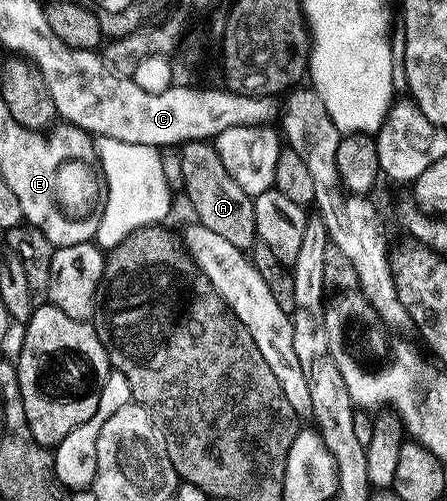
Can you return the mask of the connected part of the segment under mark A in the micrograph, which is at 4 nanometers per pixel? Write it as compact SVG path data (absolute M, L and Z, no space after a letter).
M210 141L185 142L181 146L181 179L187 189L187 198L195 209L198 225L218 232L224 240L229 240L233 248L244 252L256 245L255 203L252 195L246 194L227 172Z

